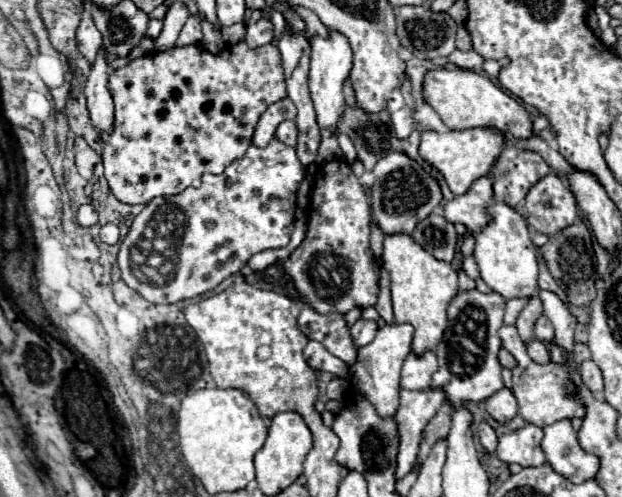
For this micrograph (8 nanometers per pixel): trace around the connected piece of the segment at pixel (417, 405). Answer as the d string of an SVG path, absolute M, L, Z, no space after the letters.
M425 388L425 390L401 390L401 404L395 412L399 426L399 458L397 458L397 478L403 478L415 464L419 452L421 432L427 422L439 412L445 402L443 388Z

